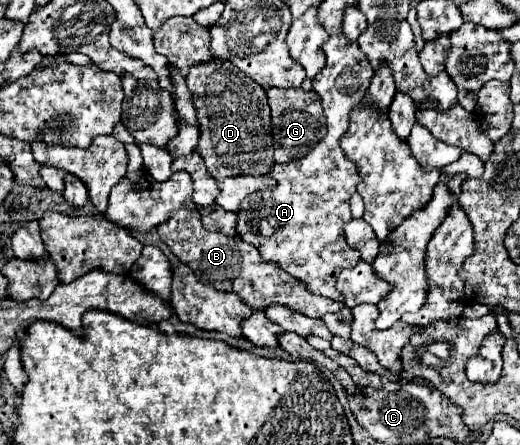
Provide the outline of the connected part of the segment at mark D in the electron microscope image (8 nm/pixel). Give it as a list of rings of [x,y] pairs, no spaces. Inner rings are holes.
[[[228,60],[200,62],[192,66],[186,84],[194,94],[200,114],[200,144],[198,152],[204,158],[210,174],[220,182],[228,176],[262,176],[274,166],[274,140],[270,128],[270,108],[266,90],[260,88],[244,72],[236,70]]]

